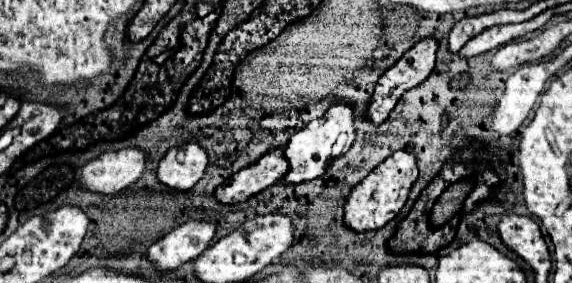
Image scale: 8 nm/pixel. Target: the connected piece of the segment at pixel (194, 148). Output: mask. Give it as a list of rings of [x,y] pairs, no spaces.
[[[186,143],[182,145],[180,155],[178,151],[180,147],[172,147],[160,159],[158,179],[170,189],[188,191],[196,181],[202,179],[208,165],[208,153],[200,143]]]

